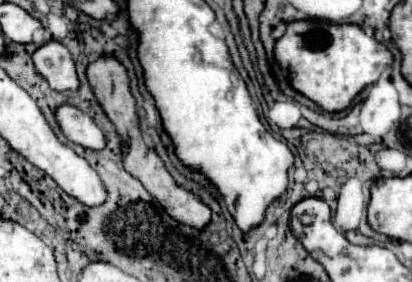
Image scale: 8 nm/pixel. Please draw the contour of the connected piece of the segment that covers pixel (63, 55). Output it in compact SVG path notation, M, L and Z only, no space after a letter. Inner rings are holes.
M47 42L35 54L33 62L37 72L49 82L57 92L75 92L81 82L75 70L75 62L69 50L61 42Z

